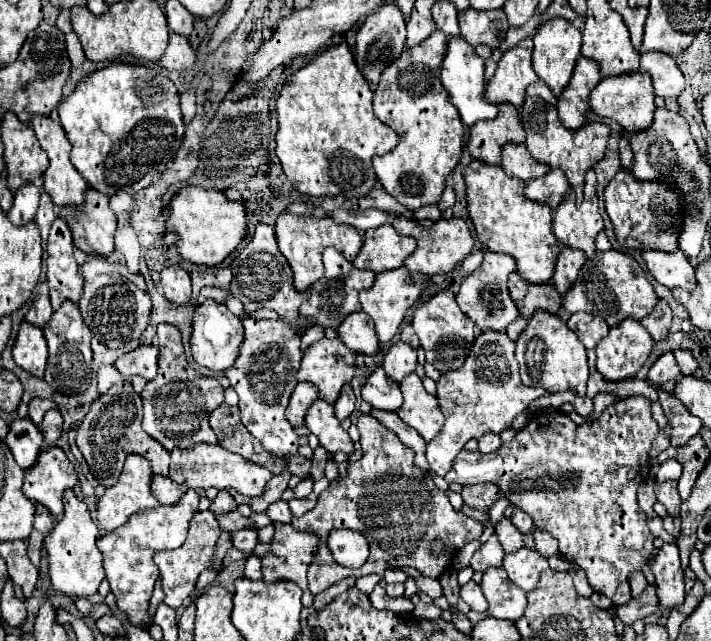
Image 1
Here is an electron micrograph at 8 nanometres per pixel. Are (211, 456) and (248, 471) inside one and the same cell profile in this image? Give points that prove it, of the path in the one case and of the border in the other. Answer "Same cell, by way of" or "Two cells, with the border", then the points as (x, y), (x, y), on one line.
Same cell, by way of (231, 459)

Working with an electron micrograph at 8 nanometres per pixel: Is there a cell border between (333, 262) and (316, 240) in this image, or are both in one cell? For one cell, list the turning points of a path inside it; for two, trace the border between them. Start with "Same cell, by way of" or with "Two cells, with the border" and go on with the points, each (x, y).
Two cells, with the border (309, 291), (318, 280), (324, 277), (323, 253), (326, 248), (334, 247), (342, 253), (342, 256), (347, 261), (352, 262)

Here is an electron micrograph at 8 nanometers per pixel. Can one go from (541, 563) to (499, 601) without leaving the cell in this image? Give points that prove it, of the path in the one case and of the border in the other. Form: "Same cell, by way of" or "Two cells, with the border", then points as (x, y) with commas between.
Two cells, with the border (503, 567), (504, 570), (506, 570), (507, 572), (507, 577), (510, 578), (510, 580), (517, 586), (517, 589), (524, 590), (524, 592), (527, 593)

